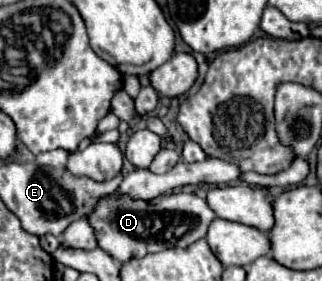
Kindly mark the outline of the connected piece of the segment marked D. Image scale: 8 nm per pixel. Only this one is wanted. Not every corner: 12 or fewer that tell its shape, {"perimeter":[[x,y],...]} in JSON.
{"perimeter":[[113,192],[87,222],[119,262],[207,234],[213,210],[187,192],[149,202]]}

